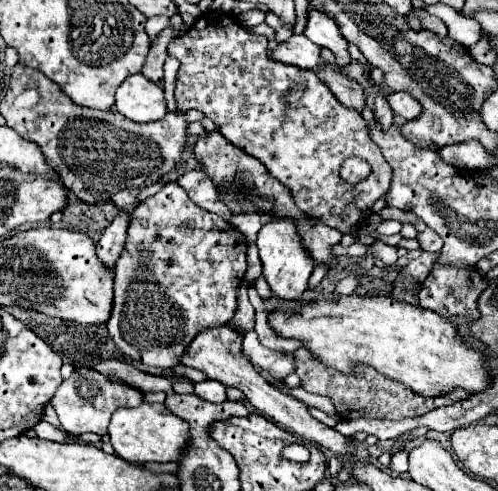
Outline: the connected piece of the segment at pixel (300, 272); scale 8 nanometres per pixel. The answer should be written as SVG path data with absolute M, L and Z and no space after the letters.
M274 219L262 225L256 243L258 243L260 259L262 259L262 275L266 283L270 285L274 297L284 299L284 301L302 301L302 293L308 287L308 279L314 269L314 263L310 255L304 251L296 235L294 223L290 223L290 219Z

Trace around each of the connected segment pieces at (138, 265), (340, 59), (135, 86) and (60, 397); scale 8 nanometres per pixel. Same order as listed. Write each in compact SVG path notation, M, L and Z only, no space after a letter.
M166 183L158 193L138 203L134 209L124 251L114 271L114 309L106 323L110 337L124 355L144 365L172 369L180 363L188 343L200 331L222 327L234 317L236 291L246 271L246 237L230 221L202 211L178 183Z
M310 9L310 17L308 17L308 25L304 35L318 43L320 47L326 47L334 53L336 63L338 65L350 65L350 53L348 53L348 41L342 37L342 33L338 31L338 25L324 13Z
M142 73L132 75L116 91L116 111L138 123L158 121L166 115L164 91Z
M76 369L68 379L62 381L58 391L52 397L52 407L56 409L56 415L62 423L62 427L70 435L80 435L80 433L96 433L96 435L106 435L108 423L112 413L118 407L138 407L142 403L142 393L136 391L134 387L122 385L122 383L110 383L108 377L94 369Z

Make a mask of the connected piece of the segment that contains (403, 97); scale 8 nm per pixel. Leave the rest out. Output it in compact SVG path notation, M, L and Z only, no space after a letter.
M390 93L388 101L390 101L390 107L394 109L394 113L404 117L406 121L412 121L422 113L422 109L420 109L422 105L410 93Z

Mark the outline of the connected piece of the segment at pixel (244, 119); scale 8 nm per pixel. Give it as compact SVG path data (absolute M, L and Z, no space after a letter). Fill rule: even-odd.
M204 13L184 37L174 39L168 45L168 53L180 61L176 77L176 107L178 111L198 109L218 125L218 131L236 147L260 159L268 173L290 189L294 203L340 233L362 225L372 217L372 205L376 199L388 193L392 169L384 161L378 147L368 137L368 127L362 115L354 109L342 107L330 89L316 77L314 71L304 71L292 65L274 63L266 55L266 37L250 35L246 27L238 25L234 17L222 13ZM358 155L368 161L372 173L366 181L350 185L340 179L338 171L346 157Z

